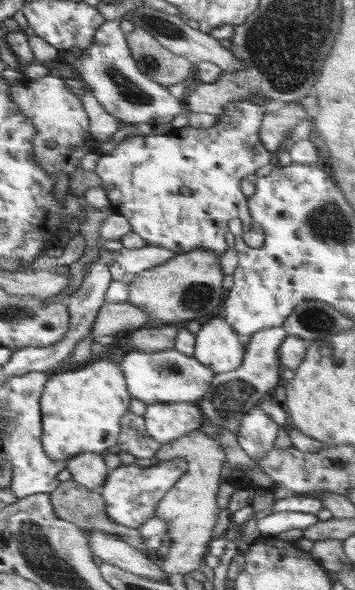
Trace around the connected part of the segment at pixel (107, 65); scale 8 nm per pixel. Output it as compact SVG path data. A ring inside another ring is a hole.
M121 19L104 21L95 34L95 41L79 57L68 50L62 52L60 61L67 63L74 72L78 71L81 81L88 84L102 108L118 121L153 127L171 122L184 112L184 100L174 97L167 87L140 72L135 58L132 58L126 34L120 29Z

